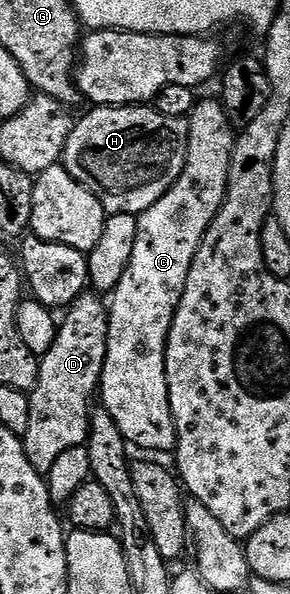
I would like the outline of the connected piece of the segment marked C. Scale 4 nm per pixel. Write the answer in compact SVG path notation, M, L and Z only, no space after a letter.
M199 99L195 103L194 108L190 111L188 117L190 122L190 133L188 134L188 154L186 155L186 165L180 174L180 178L173 186L168 189L160 199L155 202L148 210L144 210L138 216L138 229L136 230L136 246L132 246L132 258L128 262L128 266L124 270L124 278L120 278L120 282L114 287L114 291L108 300L108 311L110 313L110 325L108 326L108 346L106 347L106 357L104 358L104 370L102 371L102 383L100 385L100 404L108 410L108 414L112 414L112 419L116 421L116 426L120 426L120 434L124 434L127 445L143 448L143 453L154 454L157 448L177 449L178 435L174 429L174 419L170 413L170 395L168 394L168 382L166 381L166 343L168 342L168 334L170 327L174 321L176 310L180 306L180 298L184 286L188 282L188 270L192 266L192 262L196 258L196 250L200 246L200 242L204 238L204 234L208 230L208 226L212 226L212 222L216 218L216 214L220 210L220 206L226 197L228 190L228 166L232 158L232 150L234 149L235 129L232 127L229 118L226 116L226 110L222 107L217 99L202 100Z

